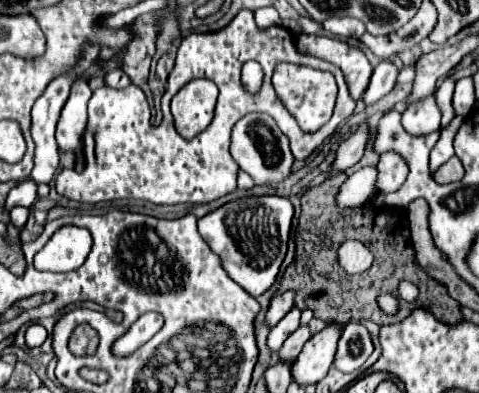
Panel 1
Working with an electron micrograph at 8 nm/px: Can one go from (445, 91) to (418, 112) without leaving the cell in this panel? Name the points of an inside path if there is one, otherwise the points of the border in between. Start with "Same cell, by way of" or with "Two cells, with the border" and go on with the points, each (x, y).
Two cells, with the border (434, 96), (437, 107), (441, 110), (442, 126)

